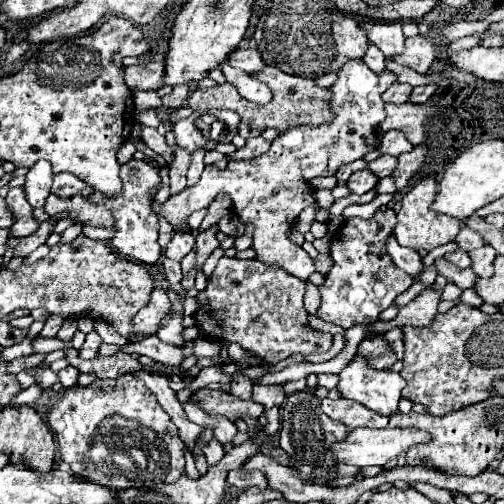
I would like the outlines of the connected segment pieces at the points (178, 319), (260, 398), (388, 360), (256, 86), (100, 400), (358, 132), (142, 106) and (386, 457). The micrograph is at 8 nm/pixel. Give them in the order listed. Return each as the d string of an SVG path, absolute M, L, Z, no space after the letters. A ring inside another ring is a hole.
M178 292L178 298L172 302L172 314L170 314L168 322L156 334L166 344L174 344L176 346L176 344L180 344L180 340L182 340L180 346L186 344L186 340L182 336L182 330L184 330L184 326L182 325L184 306L182 306L182 302L184 302L184 298L186 298L186 292Z
M272 384L272 386L254 386L254 396L252 398L256 402L264 404L266 410L268 410L270 406L282 404L284 396L286 396L286 392L284 392L282 384Z
M376 336L372 340L362 340L358 346L358 354L366 356L370 368L378 368L378 370L386 370L390 368L396 360L394 360L394 352L390 350L390 346L386 344L386 340L382 336Z
M224 64L224 66L222 66L222 72L224 72L226 80L228 80L230 84L234 84L234 86L238 88L238 92L240 92L246 100L256 102L256 104L266 104L266 102L272 100L270 88L268 88L264 82L260 82L258 78L254 78L254 76L242 72L242 70L236 70L236 68L232 68L230 64Z
M122 374L114 380L96 380L92 386L72 386L60 392L48 404L48 426L60 446L62 460L72 468L76 476L82 476L94 484L102 484L114 490L126 488L154 488L158 482L178 482L184 474L184 444L178 436L176 424L158 404L156 396L146 384L130 374Z
M364 60L346 62L342 72L338 72L338 80L330 86L330 108L334 122L322 126L288 128L272 142L266 154L250 160L230 160L226 170L218 170L214 164L206 165L198 184L184 188L176 196L170 196L164 204L154 202L154 212L166 218L174 230L180 230L188 226L188 216L192 212L208 208L218 194L228 194L232 200L232 210L240 222L244 226L254 226L254 258L262 260L264 264L282 268L300 280L308 280L314 272L314 262L300 246L288 240L288 230L298 214L306 206L318 210L314 190L308 186L308 182L316 176L334 176L340 166L364 158L370 150L378 148L378 140L384 136L384 132L378 132L378 126L386 116L384 104L380 104L380 96L394 80L396 76L388 70L374 74L364 64Z
M136 92L134 94L134 104L136 104L136 110L142 112L142 110L154 110L154 108L160 108L162 106L162 100L156 92Z
M356 428L348 440L334 444L334 456L340 464L354 466L384 466L392 458L406 454L414 444L430 442L430 436L418 428Z

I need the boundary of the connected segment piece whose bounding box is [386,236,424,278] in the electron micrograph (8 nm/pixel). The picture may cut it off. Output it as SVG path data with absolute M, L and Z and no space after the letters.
M394 236L388 238L386 246L388 246L390 258L394 260L394 264L396 264L398 268L402 268L404 272L408 272L412 278L418 278L418 276L422 274L424 264L422 264L422 258L420 258L418 252L410 250L410 248L402 248L402 246L394 240Z

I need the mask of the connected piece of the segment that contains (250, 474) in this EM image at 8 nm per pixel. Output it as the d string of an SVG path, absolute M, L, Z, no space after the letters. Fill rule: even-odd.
M246 468L230 470L226 482L228 482L232 488L238 488L238 490L246 490L246 488L250 488L250 486L268 488L266 476L264 476L262 472L258 472L258 470L246 470Z

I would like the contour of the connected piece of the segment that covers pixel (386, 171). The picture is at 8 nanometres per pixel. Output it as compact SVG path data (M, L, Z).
M380 156L380 158L376 158L374 162L370 162L368 168L370 168L374 174L378 174L380 178L392 176L392 172L394 172L394 168L396 168L396 158L392 158L392 156Z

